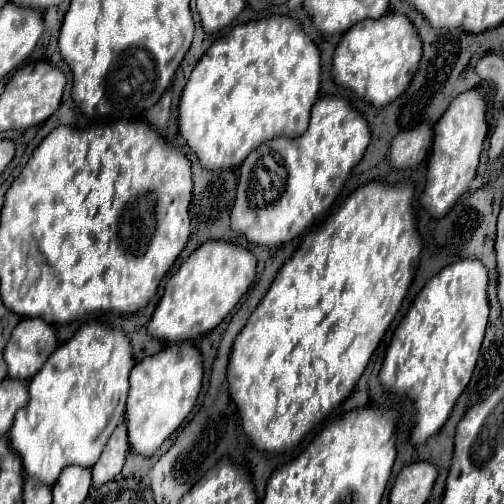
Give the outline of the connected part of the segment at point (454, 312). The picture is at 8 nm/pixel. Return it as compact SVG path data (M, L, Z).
M463 257L427 281L397 325L379 371L379 383L385 391L411 399L411 443L427 441L439 433L449 419L453 405L471 381L485 337L487 317L487 269L479 259Z

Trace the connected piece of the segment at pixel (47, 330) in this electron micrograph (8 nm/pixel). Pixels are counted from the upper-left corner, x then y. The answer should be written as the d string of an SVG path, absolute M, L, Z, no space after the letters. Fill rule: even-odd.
M21 319L5 345L5 361L11 379L29 381L55 351L55 331L43 319Z

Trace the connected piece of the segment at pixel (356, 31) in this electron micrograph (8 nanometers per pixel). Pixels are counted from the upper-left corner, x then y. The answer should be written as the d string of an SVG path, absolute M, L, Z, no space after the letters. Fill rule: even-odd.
M387 13L381 19L363 19L343 35L333 53L331 77L337 85L351 89L357 97L381 107L393 103L407 89L419 61L421 39L413 23L405 15Z

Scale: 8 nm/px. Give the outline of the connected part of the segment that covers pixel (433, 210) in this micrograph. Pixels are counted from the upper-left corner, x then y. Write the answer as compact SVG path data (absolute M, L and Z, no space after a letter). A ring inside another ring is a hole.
M471 89L457 95L451 101L449 109L443 113L443 117L435 123L435 139L429 155L429 165L427 165L427 183L419 197L421 207L433 219L445 217L455 205L455 201L469 189L469 183L475 177L479 155L483 149L483 139L489 131L485 121L485 109L487 105L485 105L483 93L477 89Z

